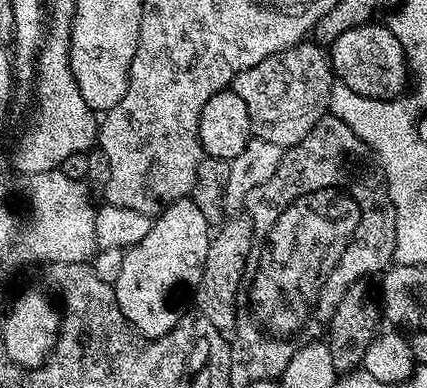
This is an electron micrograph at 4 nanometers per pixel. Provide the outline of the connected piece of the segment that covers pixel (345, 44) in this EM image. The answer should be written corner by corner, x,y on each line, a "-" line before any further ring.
377,22
354,26
331,41
330,61
338,80
367,100
394,100
409,87
410,69
398,38
391,27

